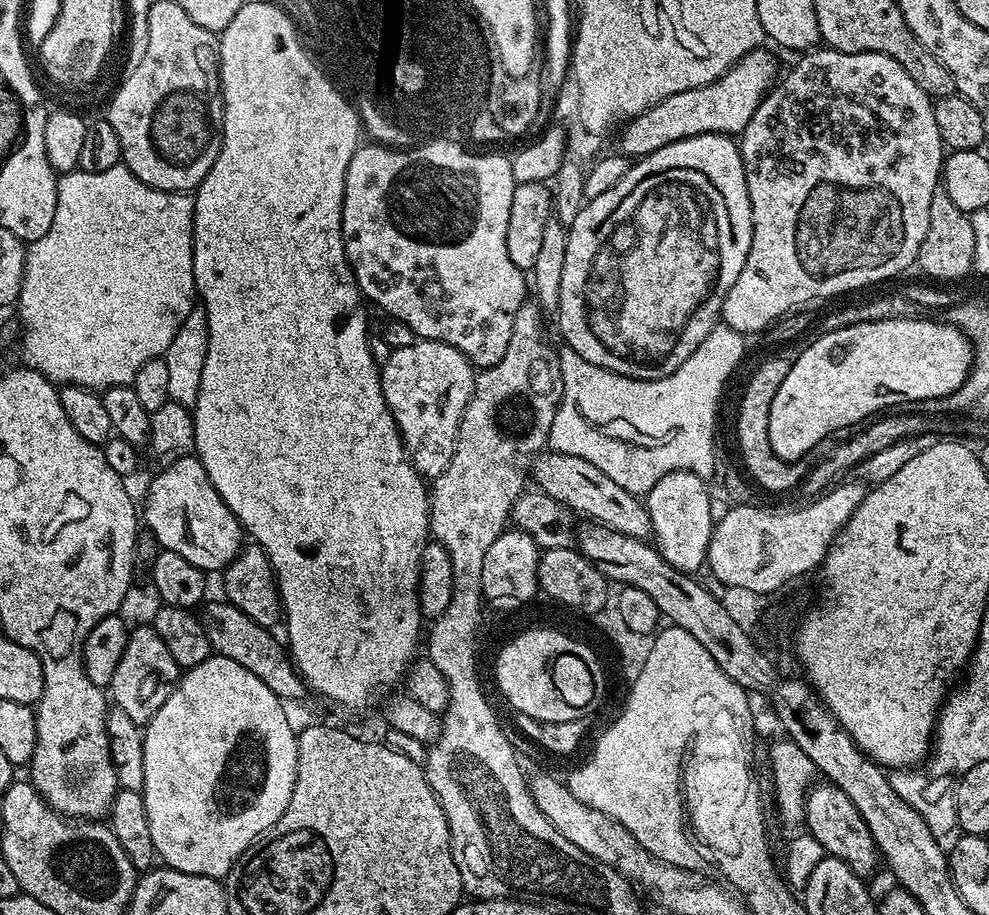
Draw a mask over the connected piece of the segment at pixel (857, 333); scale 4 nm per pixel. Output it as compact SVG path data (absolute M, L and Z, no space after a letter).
M923 315L915 316L891 316L882 321L862 321L854 325L846 325L833 332L825 332L817 335L817 340L809 348L804 348L800 352L800 357L795 357L790 366L790 374L782 381L782 386L778 386L778 394L774 394L774 406L770 406L770 446L774 450L777 460L787 460L789 462L803 461L803 456L815 446L819 440L827 438L831 432L840 432L843 428L848 428L851 424L859 425L885 410L895 409L897 406L912 406L917 400L941 400L942 397L950 395L963 386L964 380L973 365L973 346L971 341L962 331L951 323L939 320L923 320Z

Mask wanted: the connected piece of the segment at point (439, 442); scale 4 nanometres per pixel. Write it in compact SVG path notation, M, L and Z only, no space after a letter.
M419 338L413 339L410 346L391 349L386 362L380 365L386 406L404 439L412 465L425 481L437 480L450 466L458 426L472 397L476 374L477 369L454 346Z

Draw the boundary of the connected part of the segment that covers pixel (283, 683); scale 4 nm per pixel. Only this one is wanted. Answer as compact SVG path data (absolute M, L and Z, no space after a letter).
M208 602L203 608L204 612L199 613L200 624L215 655L234 658L234 662L238 662L238 666L246 666L250 674L258 674L258 678L262 678L262 682L266 682L266 686L270 686L270 690L274 690L274 694L285 702L303 698L306 684L296 671L285 645L281 641L279 644L269 629L258 626L242 614L242 610L227 602Z

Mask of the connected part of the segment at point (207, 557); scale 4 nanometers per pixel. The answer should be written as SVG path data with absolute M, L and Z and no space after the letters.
M195 455L183 456L159 470L148 484L144 504L142 500L147 531L154 534L163 551L182 554L186 562L194 562L205 574L227 568L242 551L240 519L222 502L202 462Z

